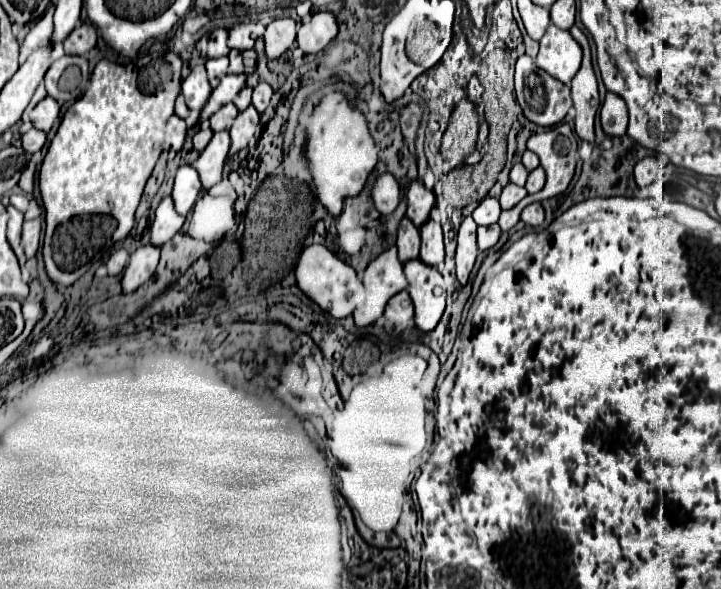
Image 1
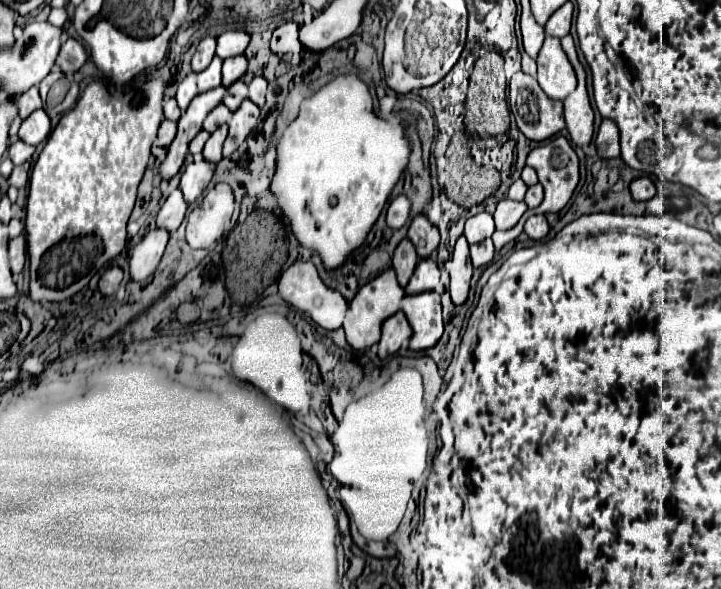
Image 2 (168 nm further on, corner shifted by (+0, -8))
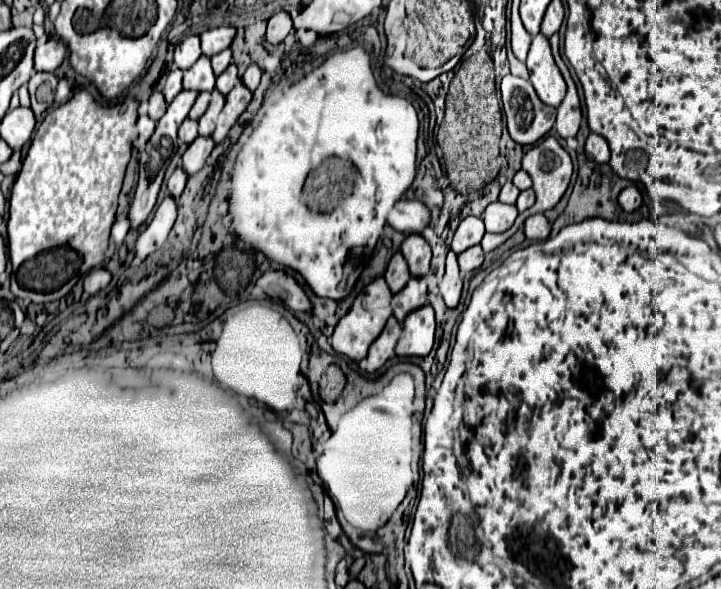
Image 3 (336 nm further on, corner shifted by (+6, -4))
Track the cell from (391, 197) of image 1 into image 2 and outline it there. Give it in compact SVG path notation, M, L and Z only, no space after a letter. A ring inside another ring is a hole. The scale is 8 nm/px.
M405 195L395 197L387 207L387 225L391 229L401 229L411 213L411 201Z

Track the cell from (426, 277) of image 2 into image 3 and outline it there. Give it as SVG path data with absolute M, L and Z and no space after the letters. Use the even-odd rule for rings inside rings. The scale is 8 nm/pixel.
M411 277L409 283L391 297L393 315L403 321L405 315L427 303L427 281L425 277Z

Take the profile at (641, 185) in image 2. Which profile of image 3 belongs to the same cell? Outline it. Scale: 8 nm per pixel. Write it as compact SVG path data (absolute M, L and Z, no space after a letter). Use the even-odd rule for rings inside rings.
M629 185L621 191L619 195L619 205L625 209L625 211L635 211L639 205L641 205L643 197L641 197L641 191L635 187L635 185Z

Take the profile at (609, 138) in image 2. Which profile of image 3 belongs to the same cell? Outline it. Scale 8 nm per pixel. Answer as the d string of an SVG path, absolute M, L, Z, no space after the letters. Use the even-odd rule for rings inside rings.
M589 133L587 143L585 143L585 155L597 163L607 163L609 161L609 143L605 137L597 133Z

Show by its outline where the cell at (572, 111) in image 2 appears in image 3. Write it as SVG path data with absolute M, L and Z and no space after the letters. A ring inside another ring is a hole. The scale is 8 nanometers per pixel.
M553 35L549 41L551 41L555 63L561 69L561 75L563 75L563 79L567 83L567 95L565 95L563 103L557 107L557 123L555 123L557 133L563 139L567 139L567 137L575 137L577 131L579 131L581 117L583 117L583 113L581 113L581 101L579 101L579 95L577 95L577 87L575 87L575 83L571 79L571 73L569 73L565 61L559 55L559 35Z

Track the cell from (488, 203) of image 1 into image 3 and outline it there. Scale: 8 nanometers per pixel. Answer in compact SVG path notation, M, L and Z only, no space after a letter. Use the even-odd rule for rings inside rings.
M467 215L457 231L455 231L455 237L453 237L453 243L451 243L451 249L459 255L461 251L465 251L467 247L473 247L477 245L485 235L485 225L483 225L483 219L481 217L475 217L475 215Z

